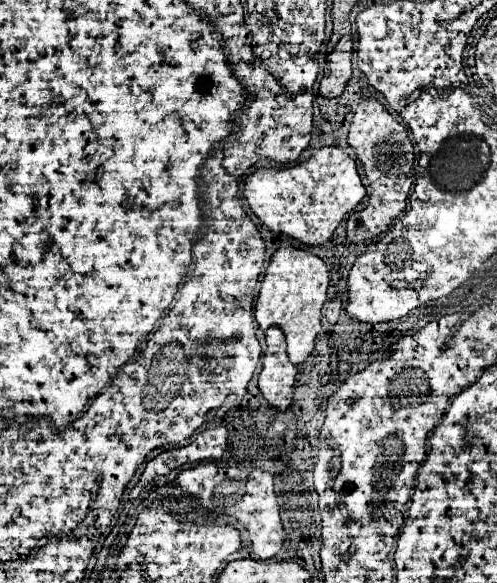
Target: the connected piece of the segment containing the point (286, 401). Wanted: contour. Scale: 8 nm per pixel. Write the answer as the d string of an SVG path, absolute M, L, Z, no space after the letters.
M277 326L267 328L265 340L267 350L263 356L263 370L259 374L259 390L271 406L285 410L293 400L297 366L289 362L285 352L285 336L277 330Z

